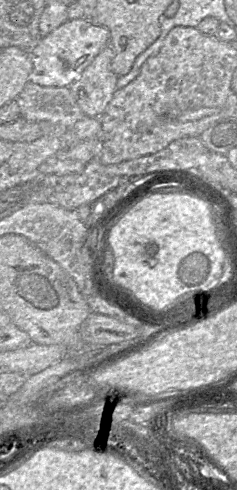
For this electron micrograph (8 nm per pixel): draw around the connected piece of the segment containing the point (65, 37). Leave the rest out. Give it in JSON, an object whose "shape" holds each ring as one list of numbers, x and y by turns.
{"shape":[[90,19,67,20,49,34,43,36,29,53,33,68,29,82,49,87,69,87,79,80,85,68,110,44,109,30]]}

